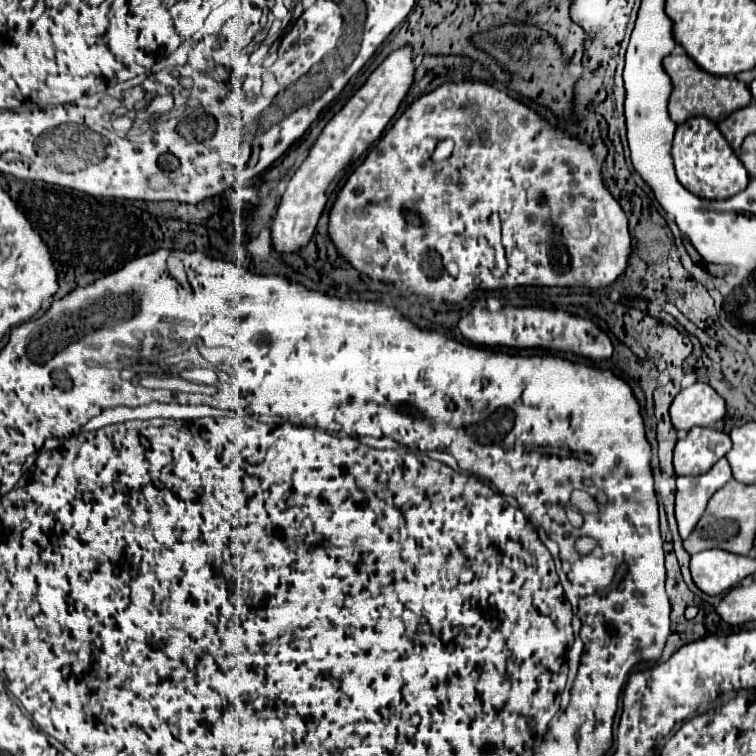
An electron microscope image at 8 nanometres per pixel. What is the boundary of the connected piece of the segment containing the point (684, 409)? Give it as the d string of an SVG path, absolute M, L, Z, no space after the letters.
M696 382L684 388L670 406L670 418L676 430L694 426L712 426L726 416L726 400L708 384Z

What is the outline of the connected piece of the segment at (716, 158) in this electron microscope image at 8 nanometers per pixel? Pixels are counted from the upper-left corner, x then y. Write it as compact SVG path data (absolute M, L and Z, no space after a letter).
M694 116L676 128L674 144L672 144L672 158L674 158L678 182L692 194L706 200L726 200L742 192L750 180L746 168L742 166L734 150L728 146L718 126L706 120L704 116Z

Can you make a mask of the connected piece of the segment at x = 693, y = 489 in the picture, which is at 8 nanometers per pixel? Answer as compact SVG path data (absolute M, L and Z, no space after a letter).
M726 458L718 460L704 476L684 476L676 480L676 520L682 540L686 540L702 518L708 500L732 478Z

